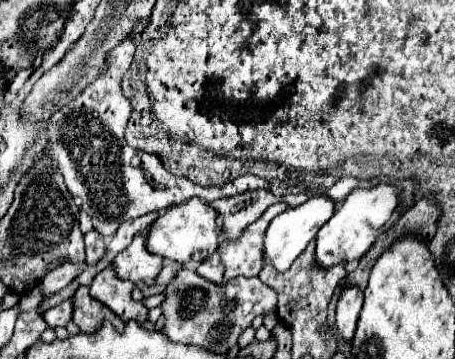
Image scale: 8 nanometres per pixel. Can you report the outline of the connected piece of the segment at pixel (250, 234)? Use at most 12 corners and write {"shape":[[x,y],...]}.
{"shape":[[288,204],[270,206],[238,242],[220,244],[224,282],[264,266],[266,228]]}

